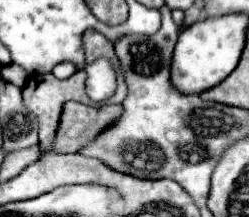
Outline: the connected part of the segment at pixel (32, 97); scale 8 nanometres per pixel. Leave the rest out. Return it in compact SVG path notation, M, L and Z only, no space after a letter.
M83 70L75 72L67 80L53 80L52 73L34 74L28 78L22 91L23 103L37 116L39 122L39 139L53 139L61 114L61 106L67 100L86 102L94 105L89 96L85 94L85 78Z

